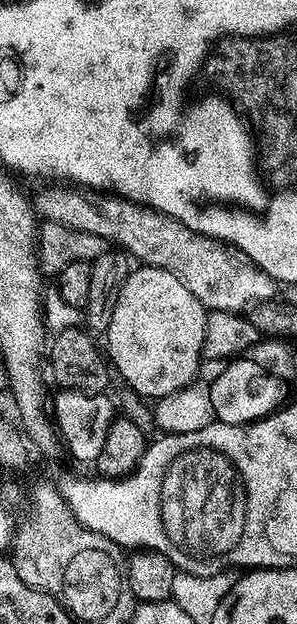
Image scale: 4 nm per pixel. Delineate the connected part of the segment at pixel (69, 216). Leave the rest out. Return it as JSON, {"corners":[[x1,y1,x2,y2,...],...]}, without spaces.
{"corners":[[54,193,51,197,40,198,38,205,36,201,36,209,47,221,64,223,64,227,72,227,76,231,88,231,88,235,100,235,100,239,125,251,135,262,151,265,176,275,180,279,180,283,184,283,184,287,188,287,188,291,192,291,192,295,196,295,196,299,200,299,200,303,208,311,215,309,229,313,242,313,253,306,261,305,263,301,275,300,276,282,267,273,262,272,258,266,250,264,237,252,227,248,223,242,193,233,191,229,184,227,184,223,171,217,165,217,163,213,157,213,155,209,148,209,144,205,135,205,133,201,125,201,120,196,102,195,99,197,102,198,98,202,94,202,92,198,76,193]]}

